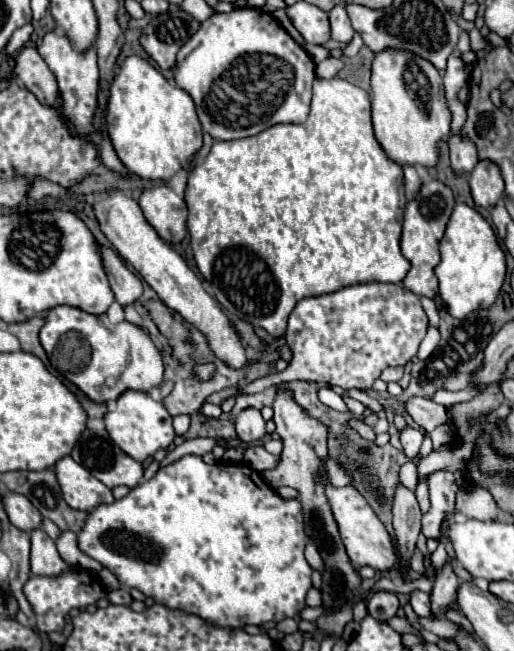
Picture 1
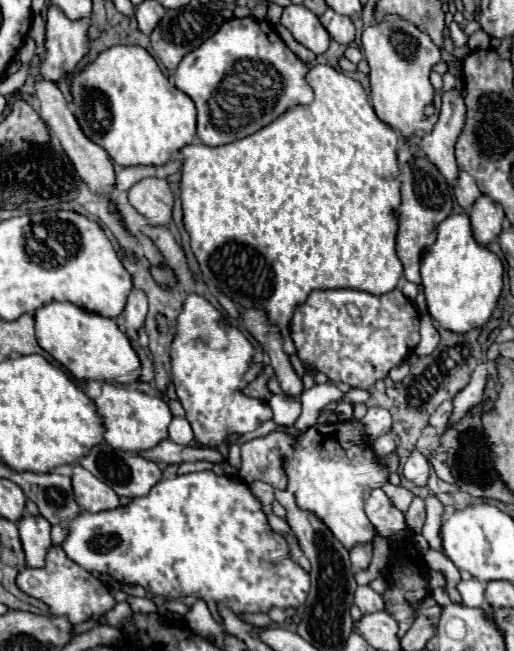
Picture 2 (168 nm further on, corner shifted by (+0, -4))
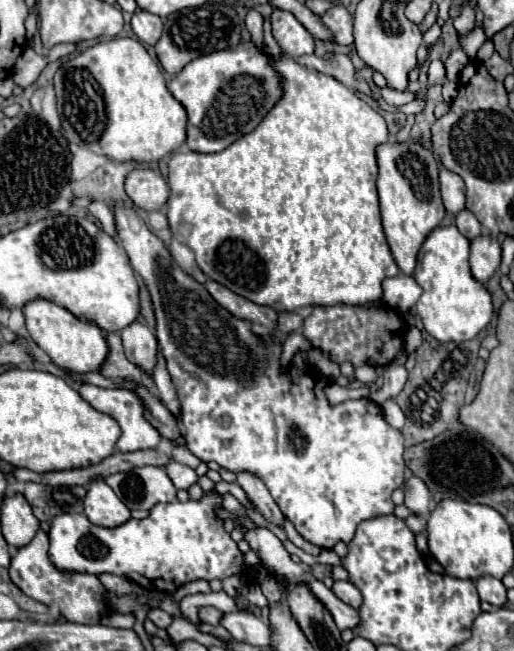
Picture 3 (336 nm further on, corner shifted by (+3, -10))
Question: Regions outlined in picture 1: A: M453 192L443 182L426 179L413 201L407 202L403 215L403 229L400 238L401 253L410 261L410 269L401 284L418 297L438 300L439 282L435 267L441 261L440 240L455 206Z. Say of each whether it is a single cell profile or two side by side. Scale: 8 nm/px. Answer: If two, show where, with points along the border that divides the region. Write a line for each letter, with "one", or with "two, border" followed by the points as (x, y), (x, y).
A: one

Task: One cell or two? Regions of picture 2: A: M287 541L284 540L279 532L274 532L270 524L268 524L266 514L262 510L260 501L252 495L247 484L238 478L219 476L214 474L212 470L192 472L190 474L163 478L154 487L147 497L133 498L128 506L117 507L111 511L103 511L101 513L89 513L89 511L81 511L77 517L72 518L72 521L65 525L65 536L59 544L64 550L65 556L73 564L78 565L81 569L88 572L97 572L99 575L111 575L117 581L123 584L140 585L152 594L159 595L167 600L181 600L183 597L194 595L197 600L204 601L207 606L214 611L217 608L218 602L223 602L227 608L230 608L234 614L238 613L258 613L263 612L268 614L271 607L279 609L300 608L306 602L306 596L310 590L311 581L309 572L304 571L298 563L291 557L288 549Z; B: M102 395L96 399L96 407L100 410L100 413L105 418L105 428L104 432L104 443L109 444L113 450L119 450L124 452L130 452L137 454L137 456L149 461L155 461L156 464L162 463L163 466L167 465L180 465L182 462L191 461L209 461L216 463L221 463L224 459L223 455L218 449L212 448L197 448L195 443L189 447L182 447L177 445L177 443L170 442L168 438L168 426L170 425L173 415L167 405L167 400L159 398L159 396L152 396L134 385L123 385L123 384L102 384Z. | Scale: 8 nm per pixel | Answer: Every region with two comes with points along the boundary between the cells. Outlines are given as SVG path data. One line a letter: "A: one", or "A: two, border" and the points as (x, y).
A: one
B: two, border (166, 438), (149, 448), (141, 450), (137, 454)

